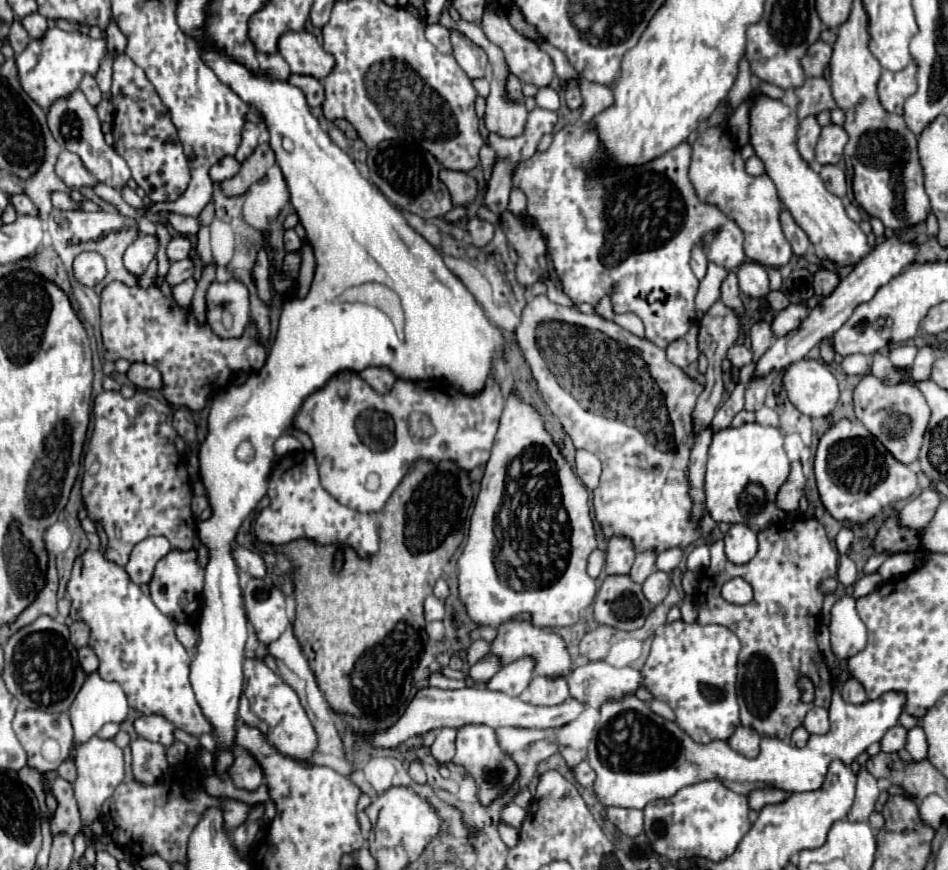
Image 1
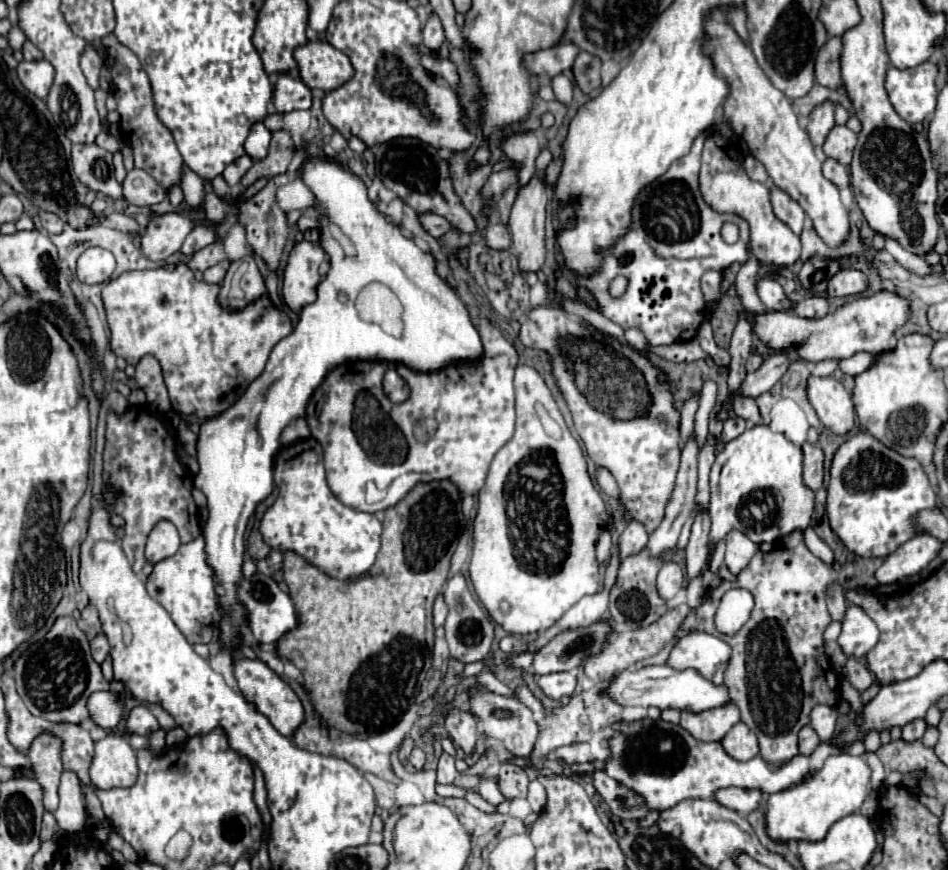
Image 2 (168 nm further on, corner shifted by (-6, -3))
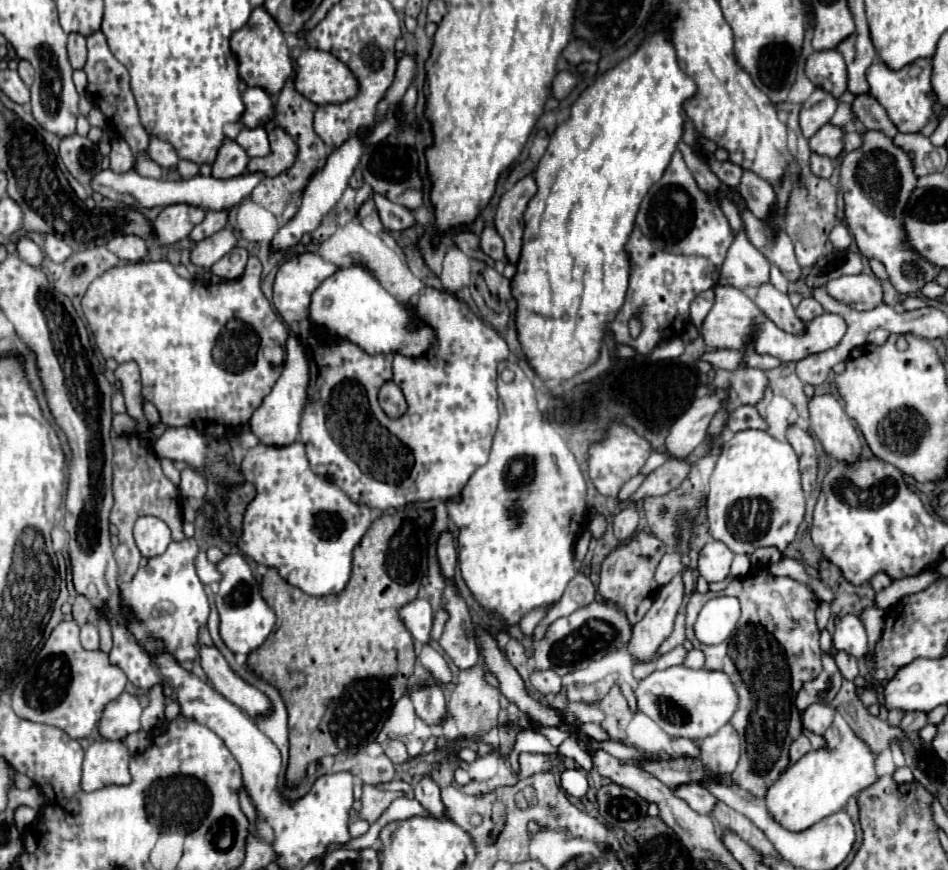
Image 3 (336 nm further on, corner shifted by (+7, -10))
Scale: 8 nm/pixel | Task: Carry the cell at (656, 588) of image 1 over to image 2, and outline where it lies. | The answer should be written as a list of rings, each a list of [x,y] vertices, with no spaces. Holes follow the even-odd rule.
[[[663,562],[657,576],[657,592],[663,600],[671,600],[683,588],[683,570],[675,562]]]

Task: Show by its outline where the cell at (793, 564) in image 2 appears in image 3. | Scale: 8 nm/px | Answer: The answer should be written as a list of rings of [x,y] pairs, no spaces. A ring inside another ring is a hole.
[[[764,567],[736,577],[722,593],[734,595],[742,605],[742,617],[732,637],[722,645],[704,645],[694,635],[696,617],[712,597],[712,591],[706,595],[694,591],[690,595],[686,605],[686,637],[706,655],[708,671],[724,671],[730,675],[732,683],[736,683],[740,707],[736,715],[732,715],[730,725],[740,735],[742,755],[730,779],[732,785],[764,799],[768,787],[774,785],[790,765],[788,749],[802,733],[794,697],[806,681],[816,679],[822,671],[822,651],[818,645],[820,631],[814,617],[818,601],[808,587],[790,577],[774,577]]]

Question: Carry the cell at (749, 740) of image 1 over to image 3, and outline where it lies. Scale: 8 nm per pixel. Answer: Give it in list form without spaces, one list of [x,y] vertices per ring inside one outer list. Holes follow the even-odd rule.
[[[728,723],[720,727],[714,735],[700,741],[700,761],[722,775],[730,775],[736,769],[740,757],[740,741],[734,727]]]

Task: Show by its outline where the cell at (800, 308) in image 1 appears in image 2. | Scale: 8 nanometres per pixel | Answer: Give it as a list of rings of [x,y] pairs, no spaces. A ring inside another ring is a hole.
[[[811,296],[811,298],[797,302],[793,308],[793,314],[797,314],[799,318],[823,318],[823,316],[827,316],[827,308],[829,308],[829,304],[825,298]]]

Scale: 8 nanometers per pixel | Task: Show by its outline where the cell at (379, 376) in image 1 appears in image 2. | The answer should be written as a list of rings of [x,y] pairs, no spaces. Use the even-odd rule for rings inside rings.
[[[389,368],[385,372],[385,376],[383,376],[383,390],[389,396],[389,400],[393,400],[393,402],[403,402],[409,396],[409,388],[403,382],[403,378],[397,374],[395,368]]]

